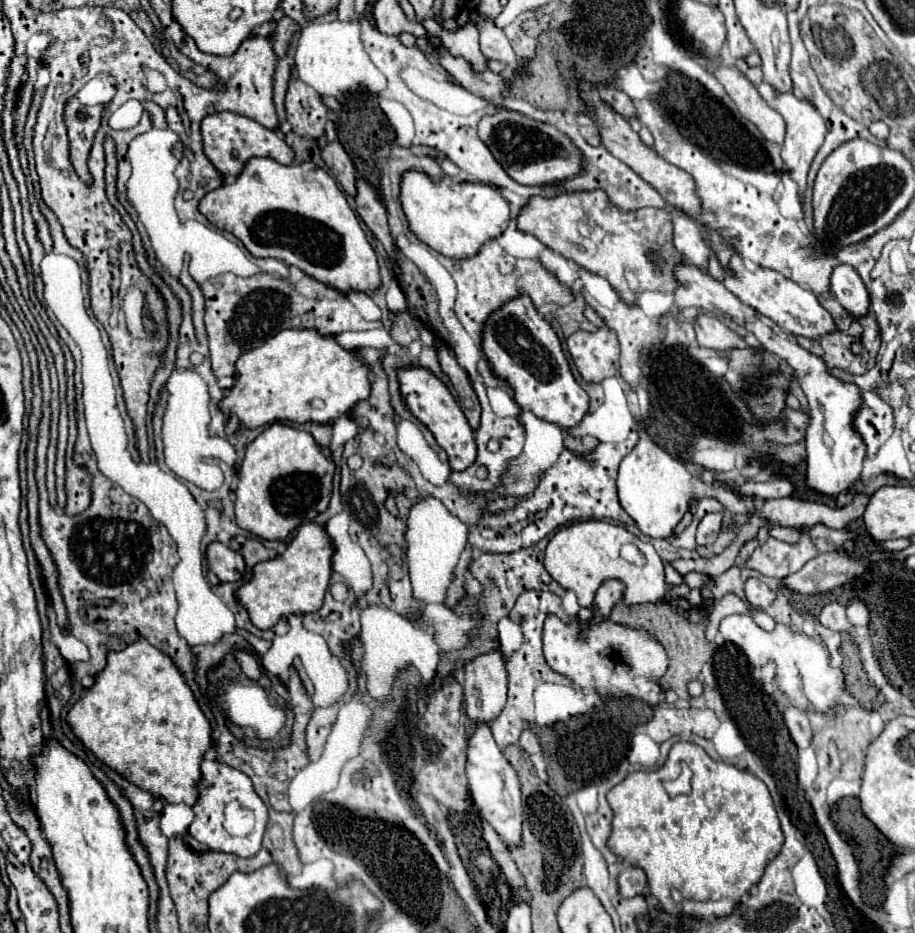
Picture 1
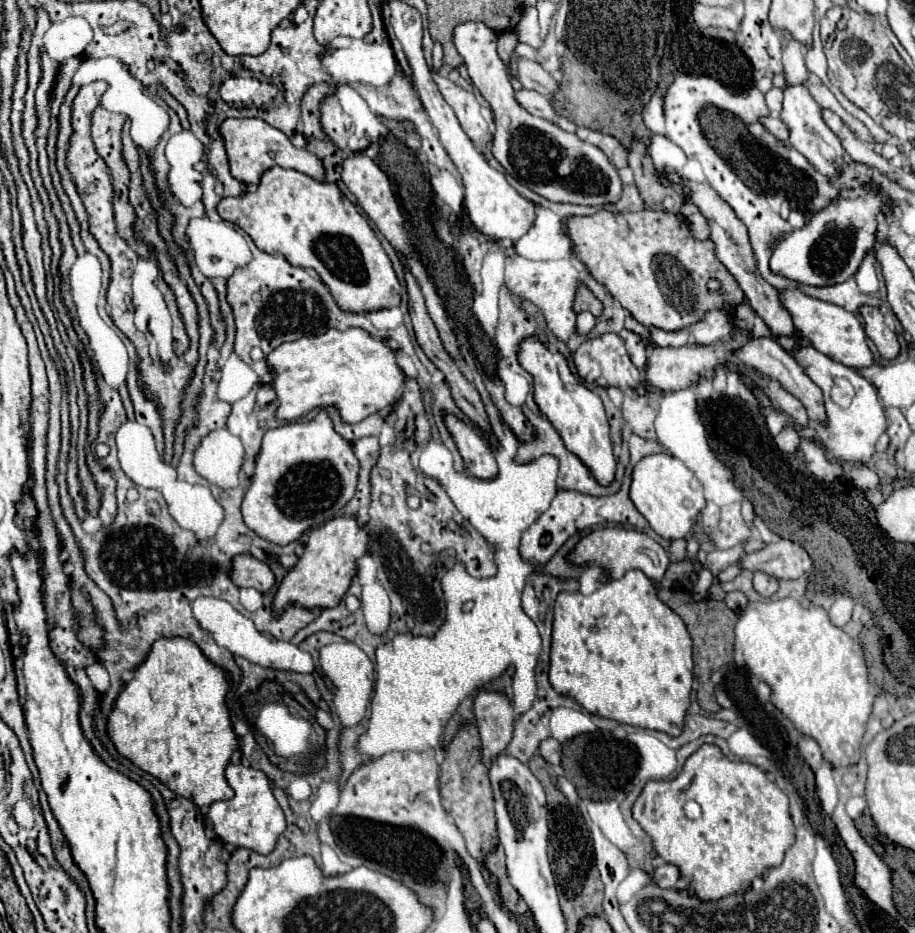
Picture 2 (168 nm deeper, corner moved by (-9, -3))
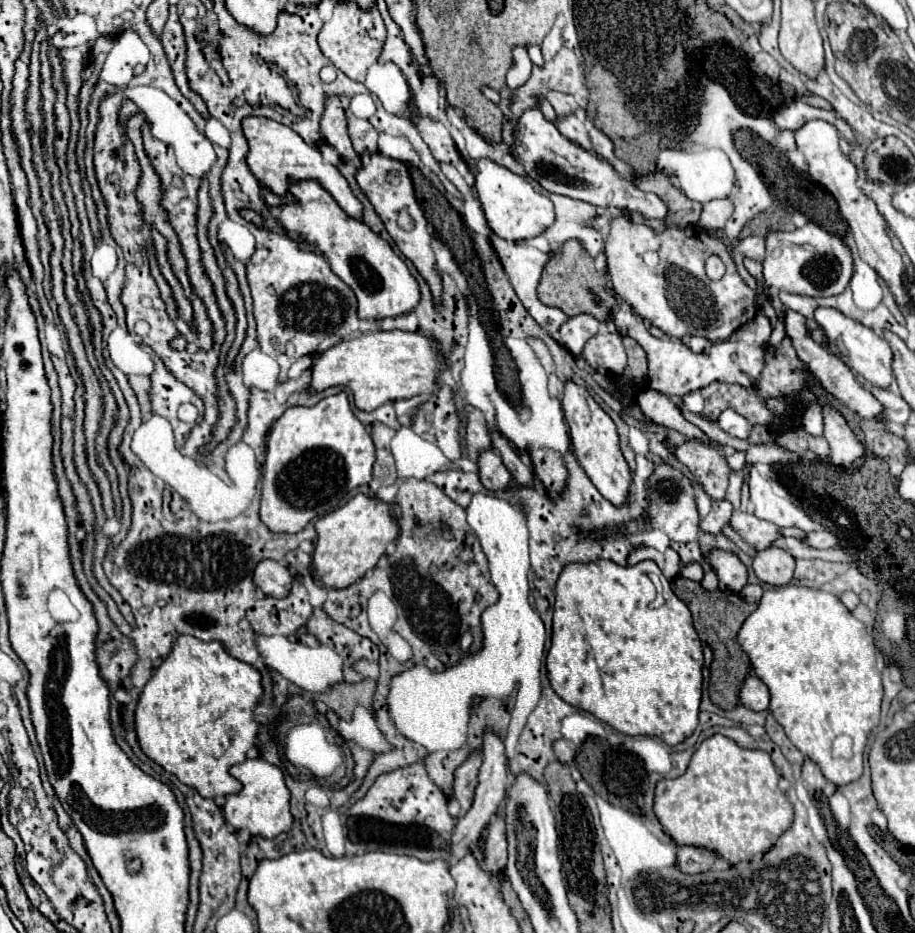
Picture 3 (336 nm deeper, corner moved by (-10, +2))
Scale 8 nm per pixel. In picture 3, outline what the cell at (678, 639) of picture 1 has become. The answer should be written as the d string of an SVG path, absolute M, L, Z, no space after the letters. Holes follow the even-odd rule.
M676 577L672 581L672 591L674 595L678 595L678 599L682 599L690 607L690 613L694 617L694 629L700 641L706 643L714 653L714 659L710 665L710 683L708 683L708 695L712 703L724 711L734 709L738 705L738 689L750 665L748 655L736 643L736 633L740 625L744 623L744 619L756 609L756 603L750 605L738 593L730 593L730 591L720 591L720 589L704 591L700 583L684 579L684 577Z

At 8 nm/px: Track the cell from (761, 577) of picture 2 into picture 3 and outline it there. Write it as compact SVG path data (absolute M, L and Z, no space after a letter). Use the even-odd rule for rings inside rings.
M768 547L756 553L754 573L762 583L772 587L788 585L794 573L794 557L778 547Z

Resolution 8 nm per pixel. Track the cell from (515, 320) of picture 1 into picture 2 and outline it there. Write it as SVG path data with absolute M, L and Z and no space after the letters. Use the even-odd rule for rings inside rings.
M535 338L523 340L519 348L521 366L535 378L535 402L543 416L557 428L561 440L569 452L573 452L595 476L601 486L609 486L615 478L617 460L613 454L613 440L609 432L609 422L605 416L603 402L597 394L587 390L569 370L567 360L559 352L551 352L545 344Z

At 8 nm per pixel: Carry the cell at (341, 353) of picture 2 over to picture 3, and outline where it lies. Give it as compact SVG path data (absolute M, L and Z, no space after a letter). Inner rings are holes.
M368 331L320 351L312 363L312 381L308 393L320 393L328 387L348 387L354 395L354 405L360 411L374 411L388 401L428 395L436 389L436 359L434 343L420 333L404 331Z

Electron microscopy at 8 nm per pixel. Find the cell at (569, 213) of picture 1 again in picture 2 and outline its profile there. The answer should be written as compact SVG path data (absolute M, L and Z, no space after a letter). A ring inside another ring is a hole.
M601 210L593 216L571 216L569 218L569 234L573 240L575 256L589 268L591 276L601 282L631 316L643 326L655 326L667 332L677 332L697 324L705 312L709 310L733 310L737 304L745 300L743 290L739 288L733 274L717 260L715 244L711 240L693 238L689 224L683 216L675 216L663 210L641 210L641 212L623 212L613 214ZM709 278L719 280L721 290L707 290Z

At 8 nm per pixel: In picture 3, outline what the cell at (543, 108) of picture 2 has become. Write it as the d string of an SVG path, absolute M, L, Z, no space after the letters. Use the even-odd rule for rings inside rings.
M558 115L556 125L558 125L558 129L560 129L560 133L562 133L564 137L568 137L568 139L572 139L574 143L582 145L584 149L592 151L592 145L590 145L590 141L588 141L588 133L586 133L586 129L584 129L584 121L582 121L580 115L564 115L564 117Z

